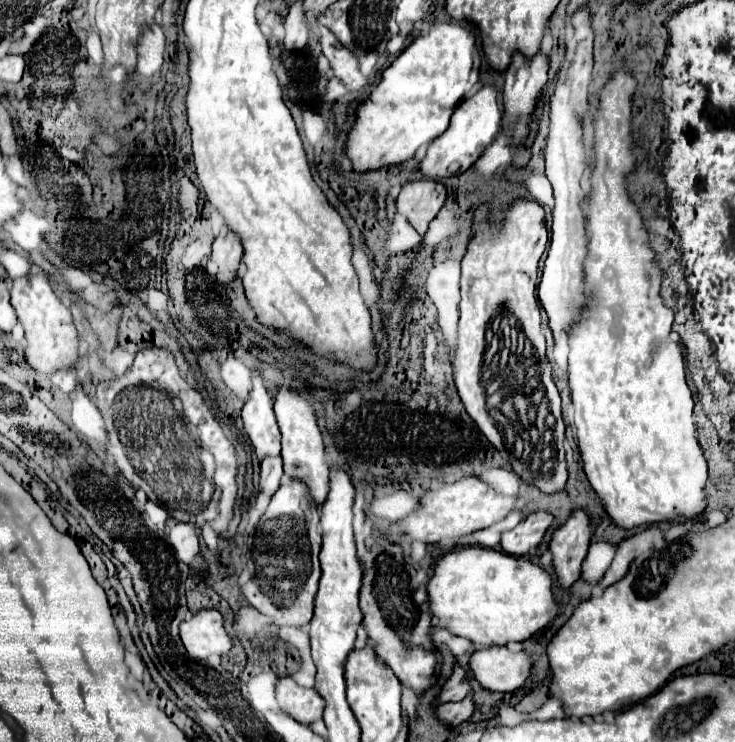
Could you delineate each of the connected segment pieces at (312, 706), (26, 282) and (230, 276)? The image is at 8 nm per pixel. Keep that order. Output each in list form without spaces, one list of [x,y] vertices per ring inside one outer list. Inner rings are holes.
[[[282,676],[276,680],[276,698],[280,708],[296,722],[310,724],[322,718],[324,700],[318,696],[318,692],[314,688],[308,690],[298,686],[290,676]]]
[[[28,274],[12,282],[10,304],[26,332],[26,362],[38,374],[52,374],[58,370],[72,370],[80,358],[80,340],[72,324],[70,310],[54,294],[48,278],[44,274]]]
[[[222,228],[212,248],[212,262],[218,264],[218,274],[216,274],[218,284],[228,286],[230,282],[236,280],[240,258],[242,258],[242,244],[238,244],[238,238],[230,234],[228,228]]]

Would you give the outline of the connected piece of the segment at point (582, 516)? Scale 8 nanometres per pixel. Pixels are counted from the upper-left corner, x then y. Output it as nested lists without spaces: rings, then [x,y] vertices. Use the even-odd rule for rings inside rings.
[[[576,510],[568,522],[554,532],[550,552],[560,588],[568,588],[580,578],[580,566],[586,558],[590,536],[590,518],[582,510]]]

